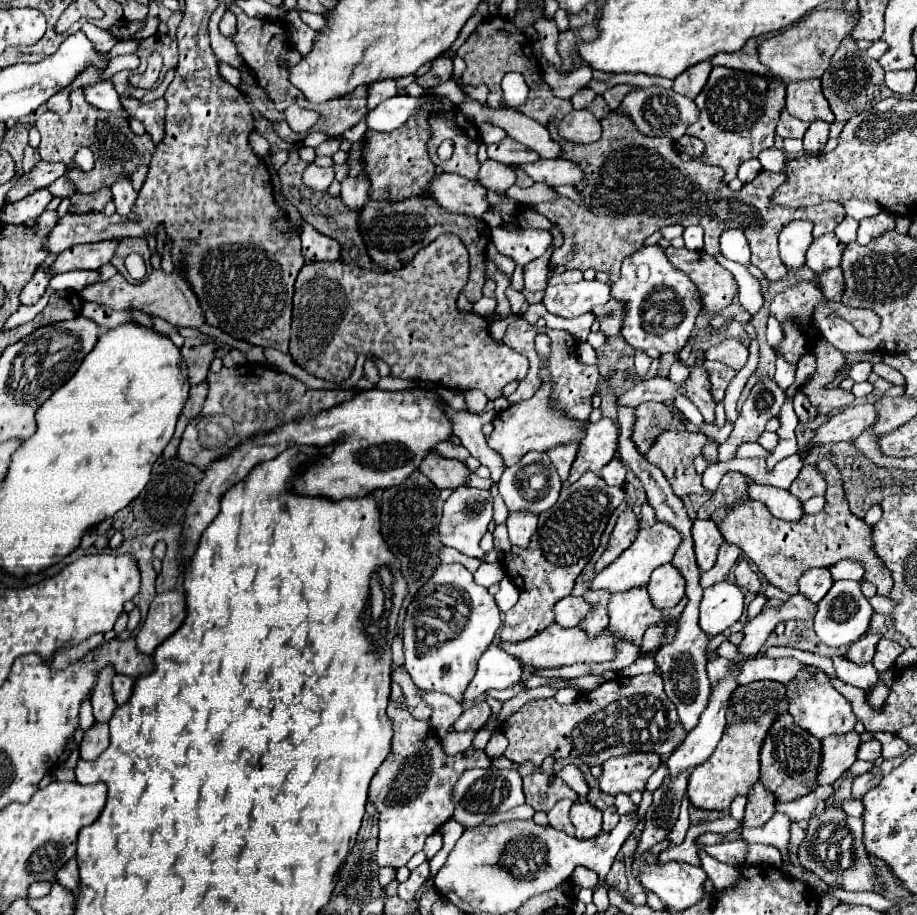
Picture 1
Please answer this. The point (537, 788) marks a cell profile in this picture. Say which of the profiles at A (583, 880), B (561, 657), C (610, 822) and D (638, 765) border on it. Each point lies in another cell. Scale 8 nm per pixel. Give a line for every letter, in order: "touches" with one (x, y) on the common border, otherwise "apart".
A: apart
B: apart
C: apart
D: apart

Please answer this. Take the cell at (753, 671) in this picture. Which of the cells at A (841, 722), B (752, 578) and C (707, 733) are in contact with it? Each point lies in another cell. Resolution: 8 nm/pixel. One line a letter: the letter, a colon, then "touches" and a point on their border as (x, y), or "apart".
A: touches (796, 676)
B: apart
C: touches (735, 676)

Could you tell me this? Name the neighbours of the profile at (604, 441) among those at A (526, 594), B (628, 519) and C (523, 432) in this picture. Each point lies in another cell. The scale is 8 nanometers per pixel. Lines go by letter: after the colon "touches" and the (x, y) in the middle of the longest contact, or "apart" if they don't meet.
A: touches (581, 476)
B: apart
C: touches (585, 433)

